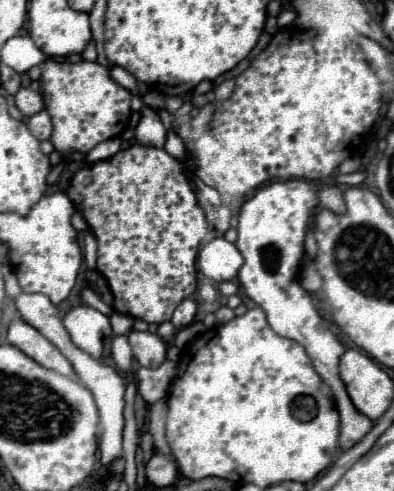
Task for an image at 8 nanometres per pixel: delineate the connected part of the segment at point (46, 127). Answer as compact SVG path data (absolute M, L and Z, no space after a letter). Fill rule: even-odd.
M41 110L41 112L35 114L35 116L31 116L31 118L27 120L27 126L29 126L31 134L33 134L35 138L39 138L39 140L49 140L49 136L51 136L51 132L53 132L51 118L49 118L49 114L47 114L45 110Z

